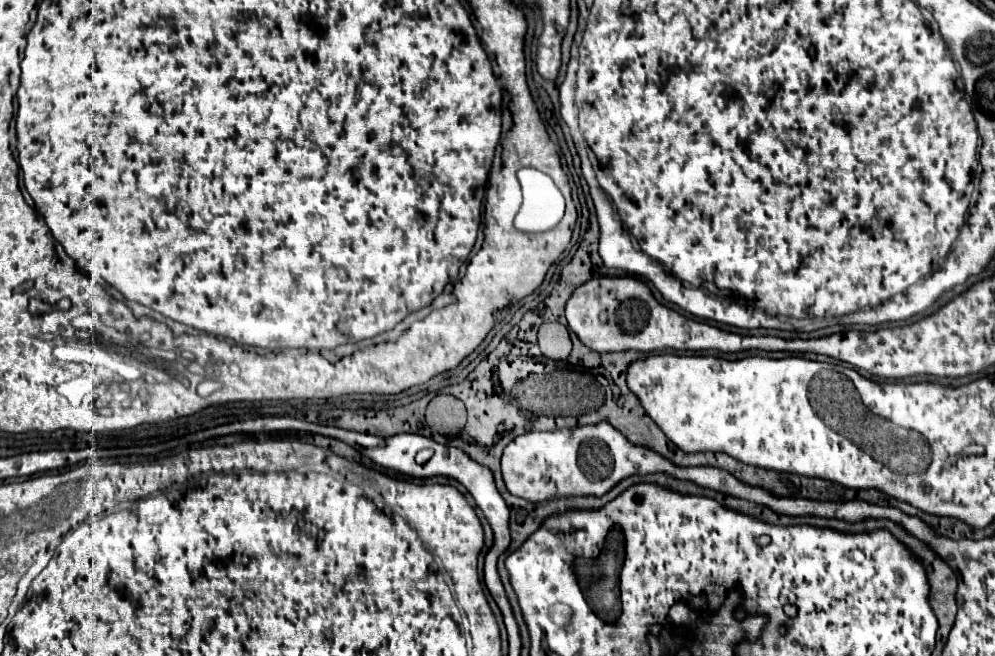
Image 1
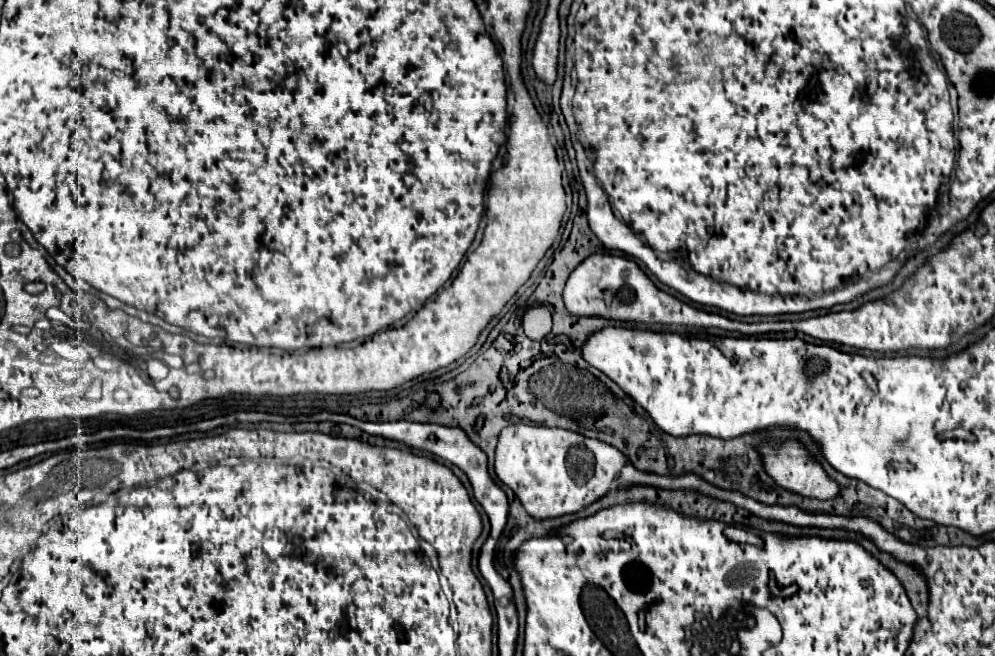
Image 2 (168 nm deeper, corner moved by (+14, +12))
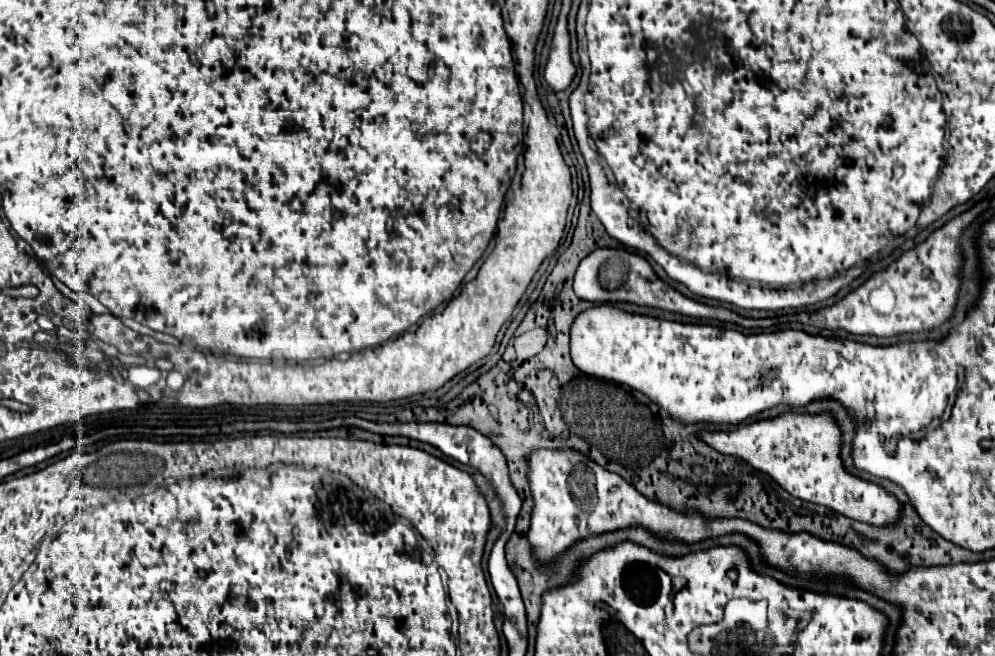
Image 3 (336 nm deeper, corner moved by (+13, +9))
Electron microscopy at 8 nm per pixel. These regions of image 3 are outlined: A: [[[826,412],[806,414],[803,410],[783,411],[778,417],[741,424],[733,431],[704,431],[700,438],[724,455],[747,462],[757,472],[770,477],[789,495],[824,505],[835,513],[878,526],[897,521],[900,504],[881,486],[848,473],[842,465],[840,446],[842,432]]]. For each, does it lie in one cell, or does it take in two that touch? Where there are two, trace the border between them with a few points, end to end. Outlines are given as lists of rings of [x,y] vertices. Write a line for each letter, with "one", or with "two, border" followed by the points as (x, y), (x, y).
A: one

